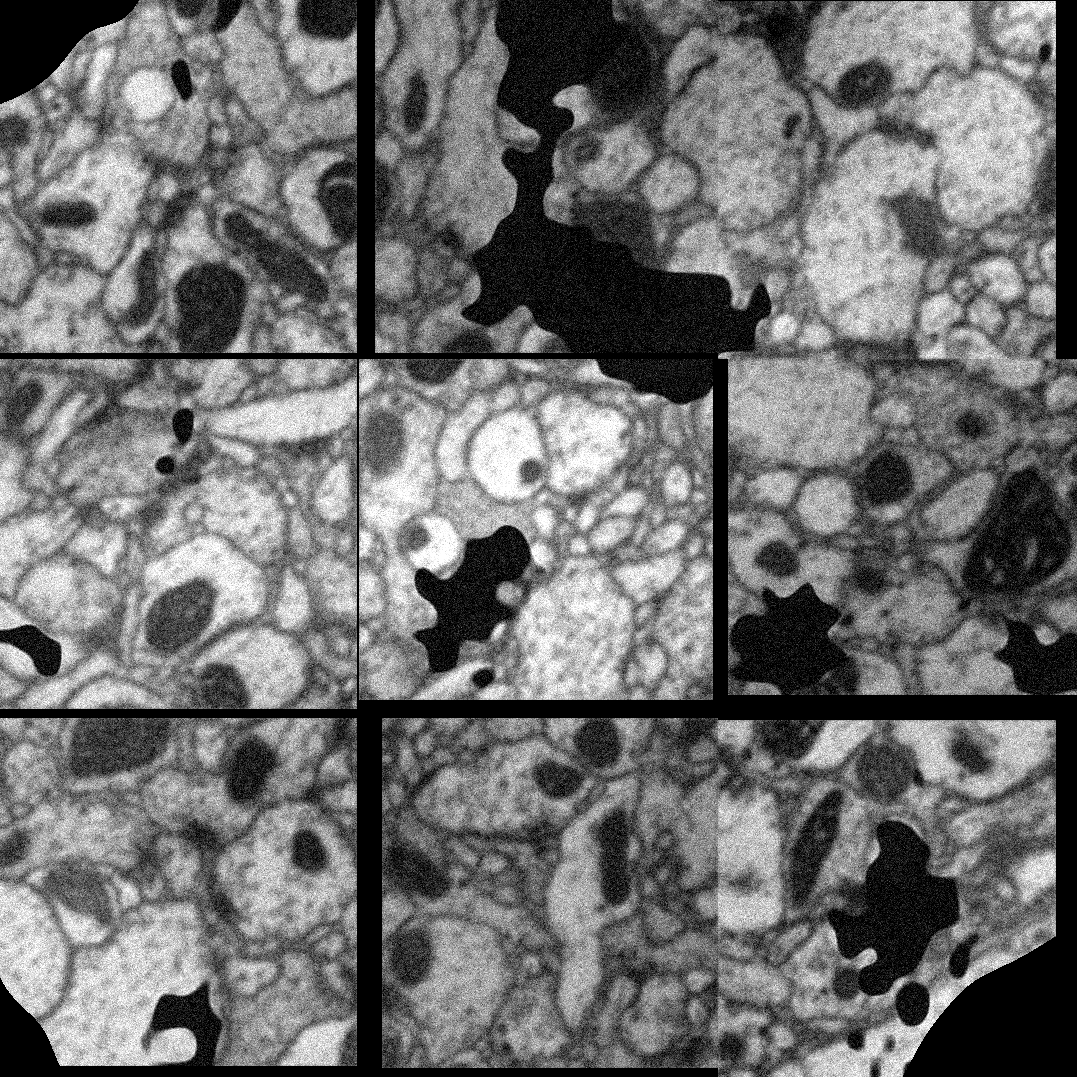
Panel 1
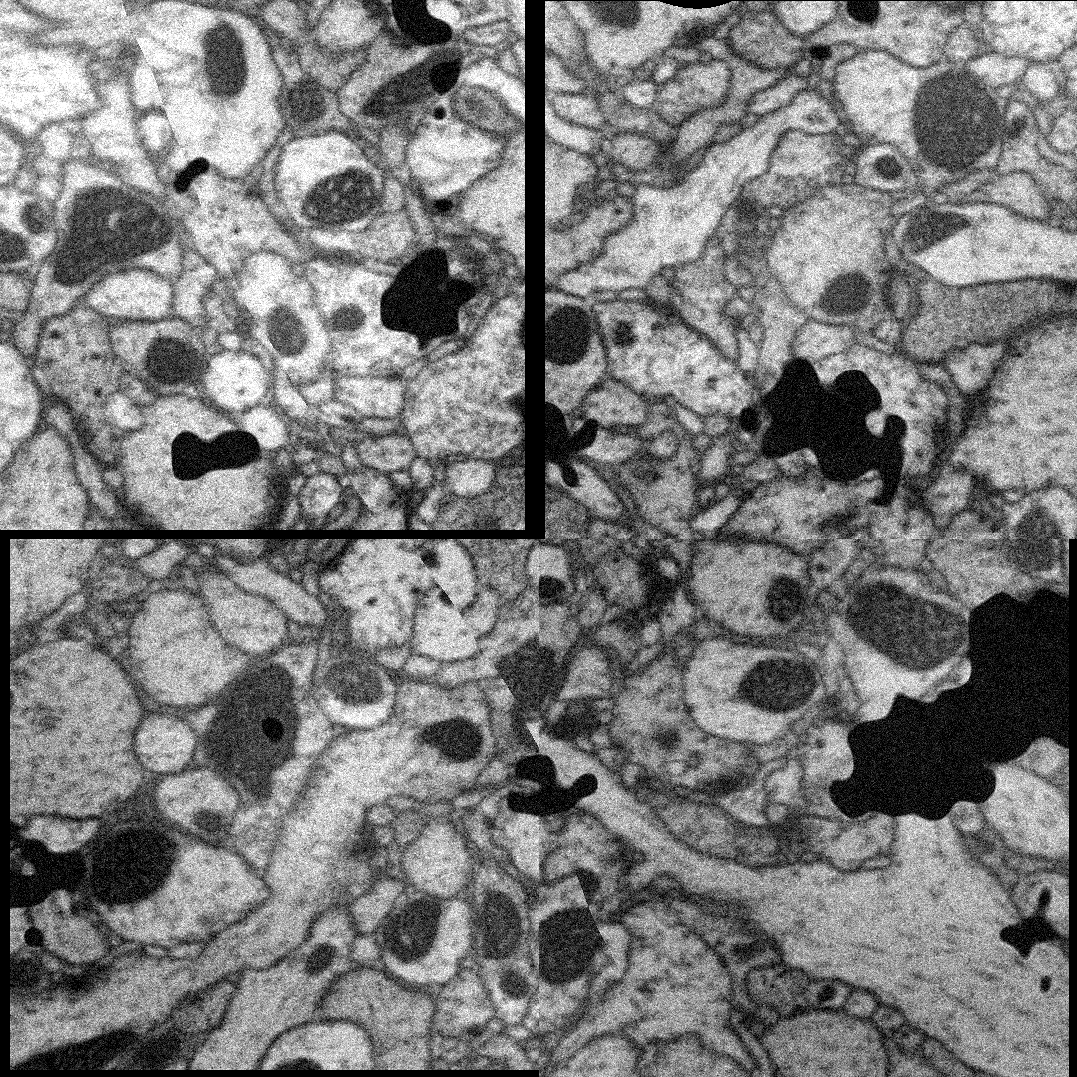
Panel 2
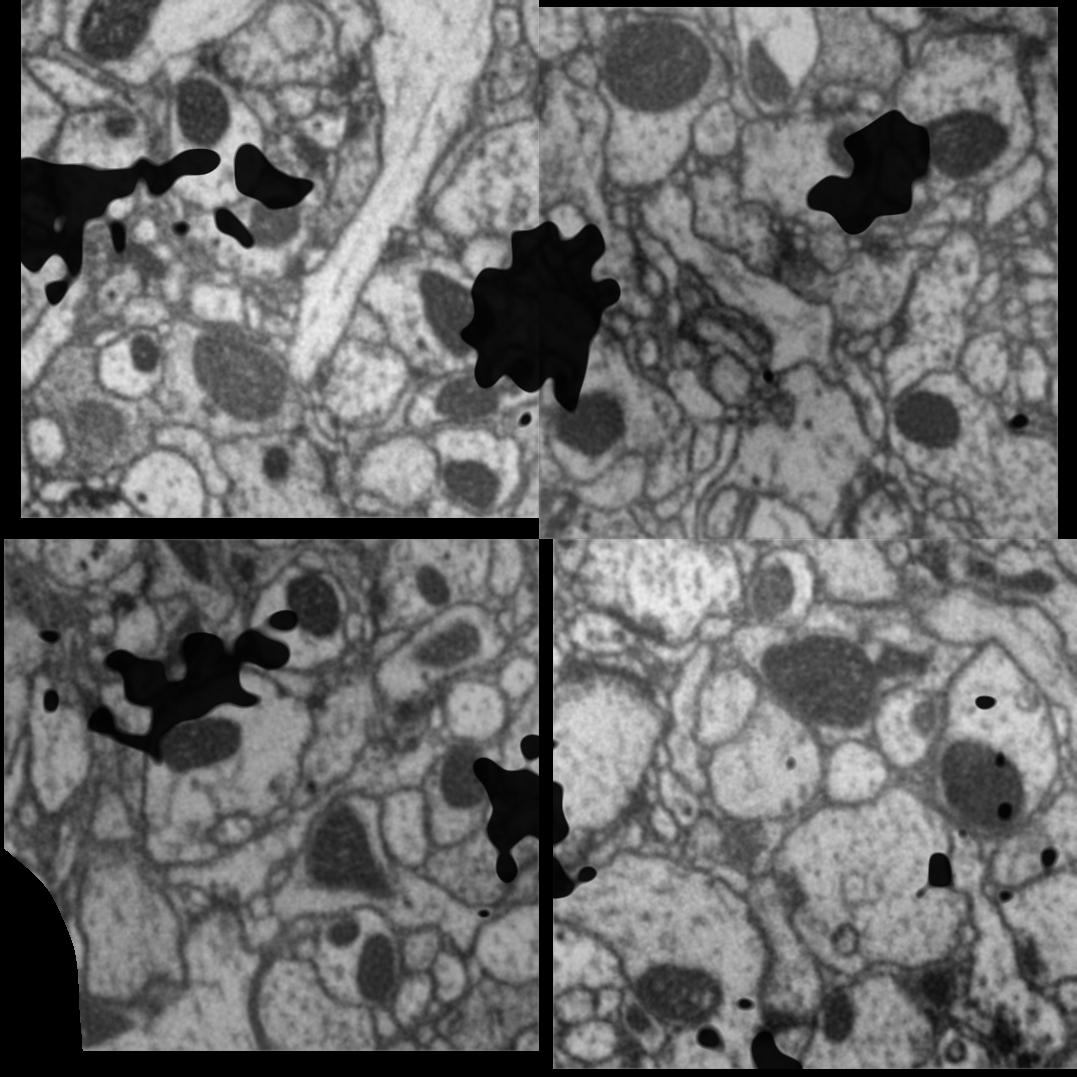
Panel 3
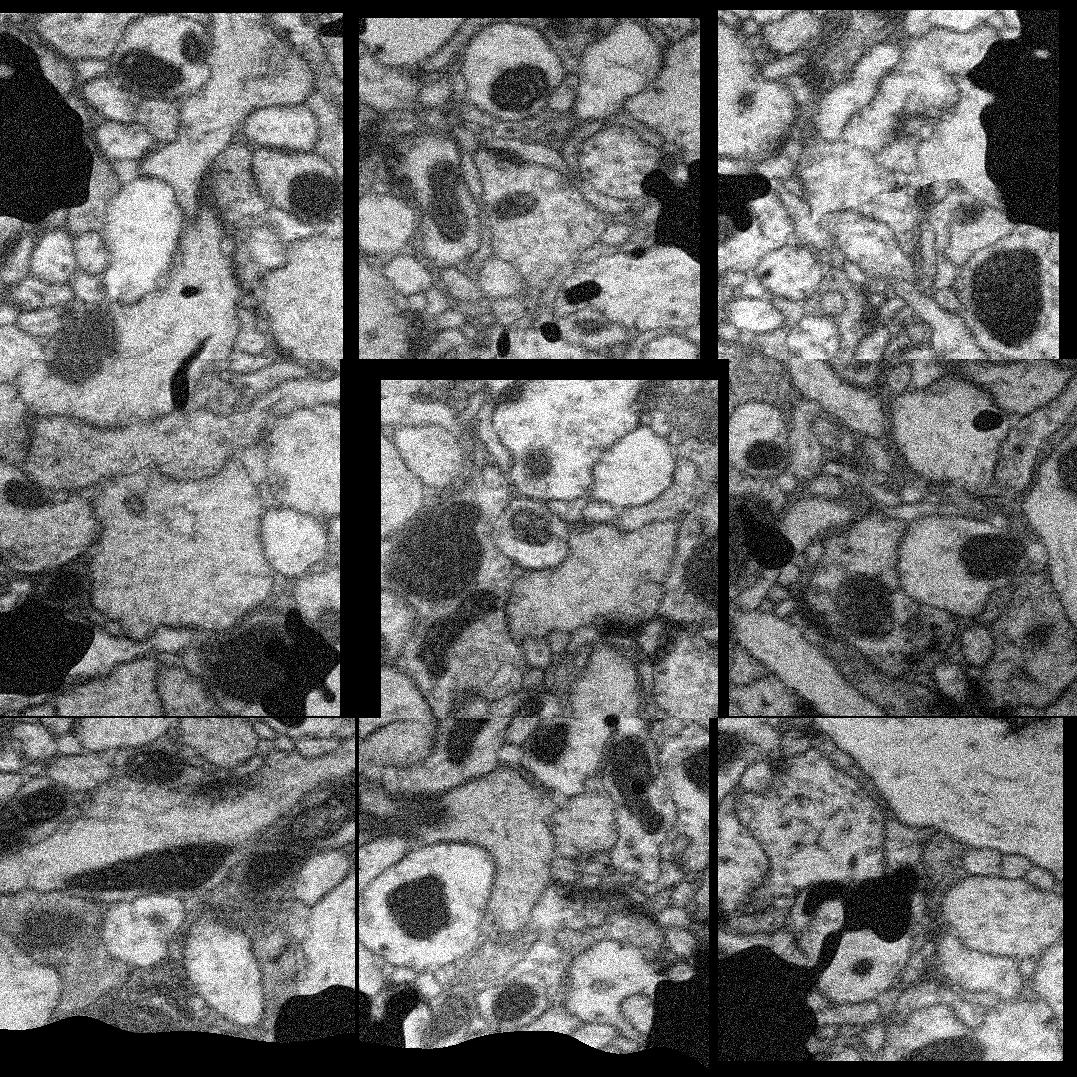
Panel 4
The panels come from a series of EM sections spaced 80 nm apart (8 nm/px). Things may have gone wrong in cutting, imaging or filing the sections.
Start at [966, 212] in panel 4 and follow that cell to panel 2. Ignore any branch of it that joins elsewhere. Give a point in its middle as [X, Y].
[817, 340]

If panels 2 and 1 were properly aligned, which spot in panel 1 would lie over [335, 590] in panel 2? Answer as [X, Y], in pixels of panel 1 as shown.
[621, 401]

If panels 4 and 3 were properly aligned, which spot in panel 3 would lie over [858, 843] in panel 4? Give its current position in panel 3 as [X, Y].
[518, 153]

